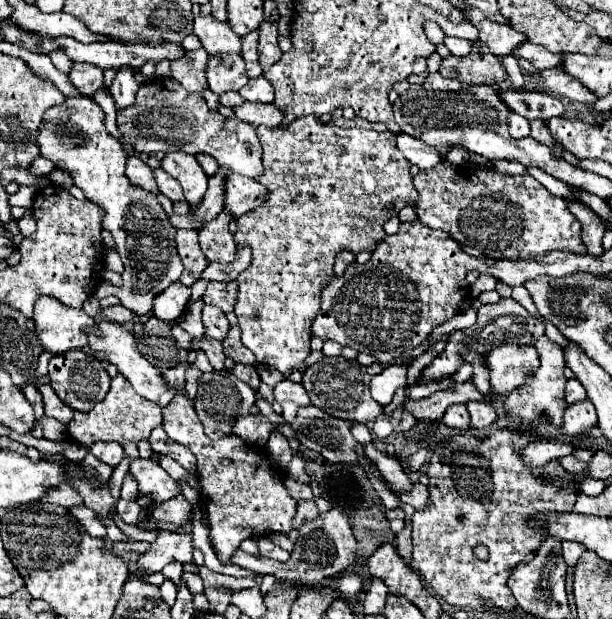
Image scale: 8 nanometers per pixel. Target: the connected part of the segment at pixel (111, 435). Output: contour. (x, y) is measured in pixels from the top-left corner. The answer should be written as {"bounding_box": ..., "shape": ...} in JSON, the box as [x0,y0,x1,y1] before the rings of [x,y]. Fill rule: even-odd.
{"bounding_box":[67,374,163,448],"shape":[[[117,374],[111,380],[111,388],[109,388],[107,396],[99,404],[95,404],[95,408],[91,412],[75,412],[71,424],[67,424],[67,432],[75,442],[79,442],[85,448],[91,448],[91,444],[95,444],[99,440],[113,440],[119,444],[125,444],[125,442],[137,444],[141,440],[147,440],[151,430],[155,426],[159,426],[161,420],[163,420],[161,408],[157,404],[151,404],[143,396],[139,396],[131,388],[127,378]]]}

